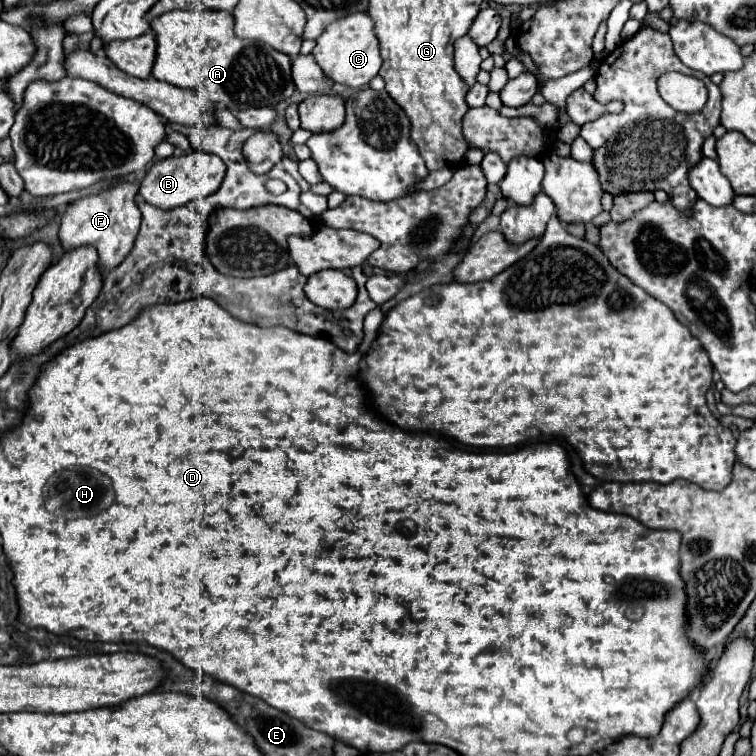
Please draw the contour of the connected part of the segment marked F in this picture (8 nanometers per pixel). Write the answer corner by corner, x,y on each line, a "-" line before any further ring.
110,179
110,187
72,201
62,213
60,241
64,249
94,245
100,255
100,261
98,261
100,271
108,271
120,265
126,259
126,255
132,251
136,235
140,231
140,209
134,201
138,187
140,187
138,181

